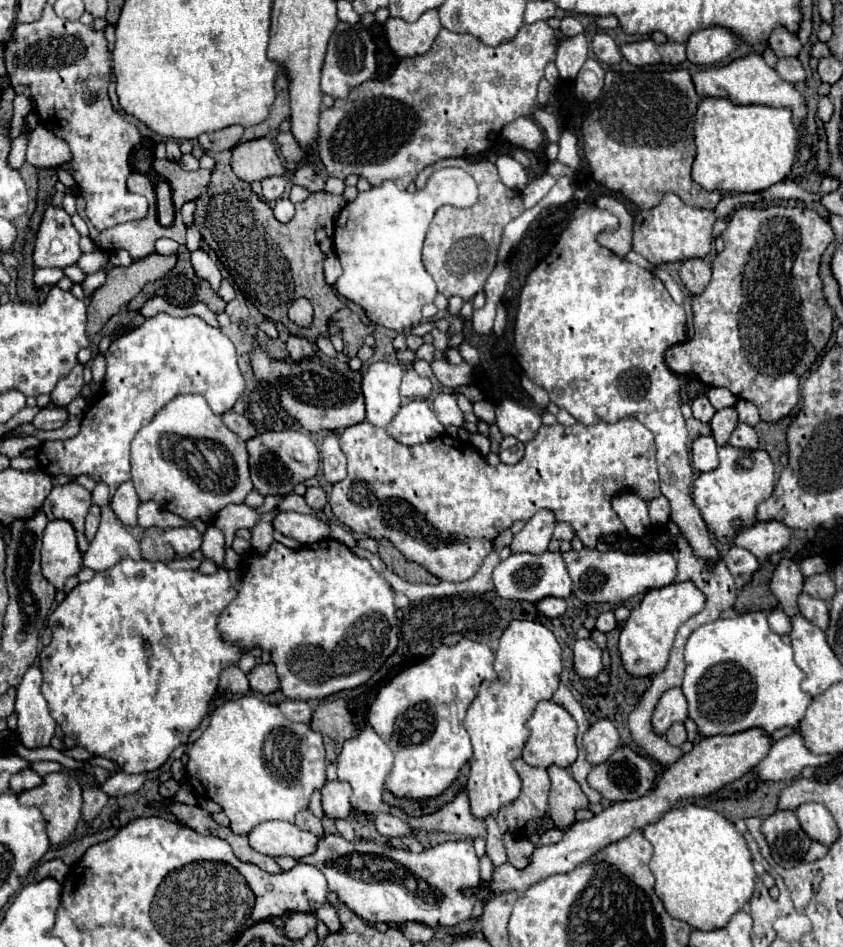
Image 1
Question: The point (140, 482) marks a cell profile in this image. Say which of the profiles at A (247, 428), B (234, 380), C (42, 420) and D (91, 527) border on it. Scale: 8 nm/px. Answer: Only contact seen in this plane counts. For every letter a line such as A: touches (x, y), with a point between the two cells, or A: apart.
A: touches (230, 430)
B: touches (157, 411)
C: apart
D: apart

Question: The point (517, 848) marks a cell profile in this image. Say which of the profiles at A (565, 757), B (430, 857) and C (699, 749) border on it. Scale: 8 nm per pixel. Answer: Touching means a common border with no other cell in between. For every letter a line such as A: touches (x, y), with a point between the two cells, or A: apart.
A: apart
B: apart
C: touches (526, 866)

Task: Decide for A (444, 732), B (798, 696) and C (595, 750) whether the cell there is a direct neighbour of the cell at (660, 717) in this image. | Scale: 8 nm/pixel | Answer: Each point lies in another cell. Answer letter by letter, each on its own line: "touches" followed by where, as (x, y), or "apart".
A: apart
B: touches (686, 701)
C: apart

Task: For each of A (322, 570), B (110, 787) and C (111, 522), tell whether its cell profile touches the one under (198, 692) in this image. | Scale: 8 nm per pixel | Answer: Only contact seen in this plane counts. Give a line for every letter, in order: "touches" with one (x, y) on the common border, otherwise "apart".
A: touches (220, 631)
B: touches (132, 773)
C: touches (118, 561)

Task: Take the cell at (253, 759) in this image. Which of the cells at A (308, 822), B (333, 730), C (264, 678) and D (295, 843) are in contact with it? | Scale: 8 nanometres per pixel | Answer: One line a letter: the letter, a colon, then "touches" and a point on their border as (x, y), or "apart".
A: touches (298, 812)
B: touches (322, 741)
C: touches (257, 693)
D: touches (270, 820)

